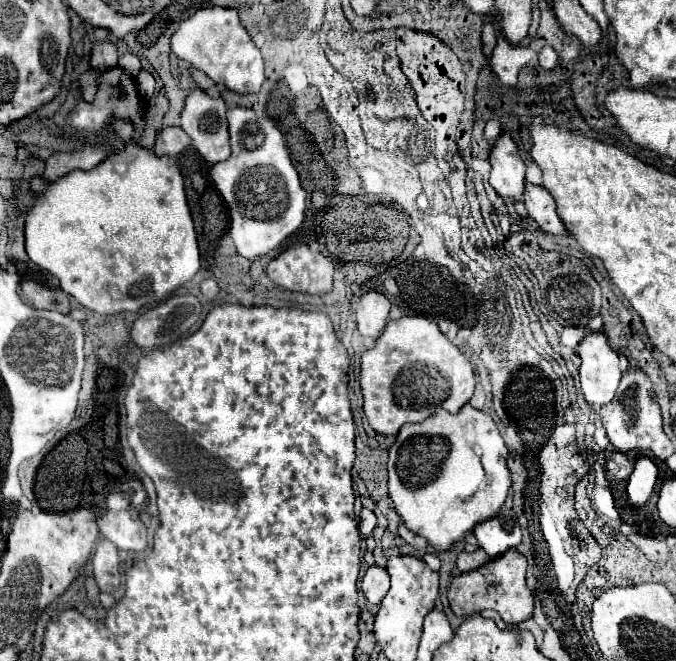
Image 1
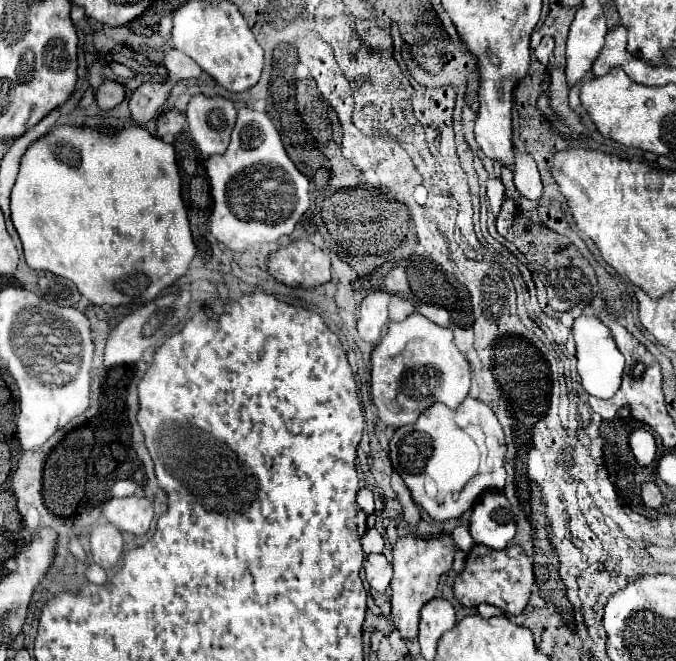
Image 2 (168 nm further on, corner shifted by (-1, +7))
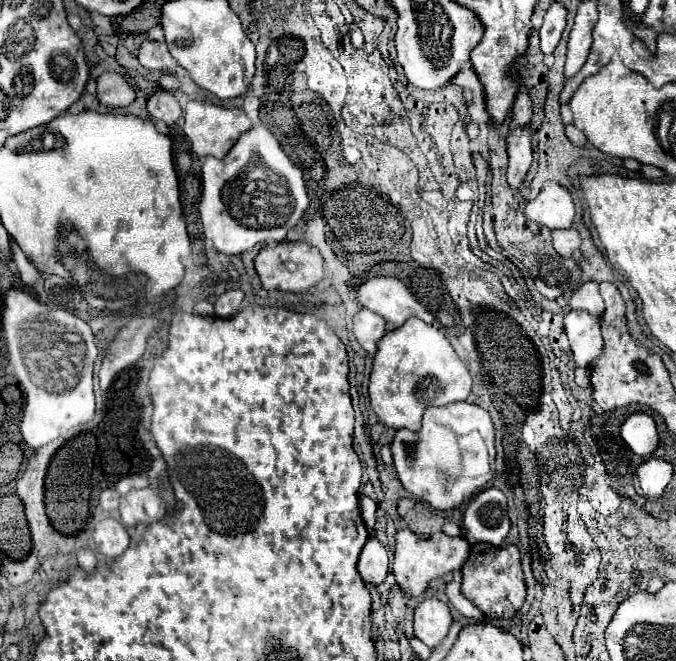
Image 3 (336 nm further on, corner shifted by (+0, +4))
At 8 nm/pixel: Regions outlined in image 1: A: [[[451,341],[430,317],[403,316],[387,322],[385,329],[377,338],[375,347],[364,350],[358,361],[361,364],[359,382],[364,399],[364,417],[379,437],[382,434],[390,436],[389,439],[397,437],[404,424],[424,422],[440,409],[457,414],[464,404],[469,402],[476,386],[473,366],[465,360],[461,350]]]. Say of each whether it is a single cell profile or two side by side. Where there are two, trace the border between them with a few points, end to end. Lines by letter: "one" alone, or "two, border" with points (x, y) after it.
A: one

